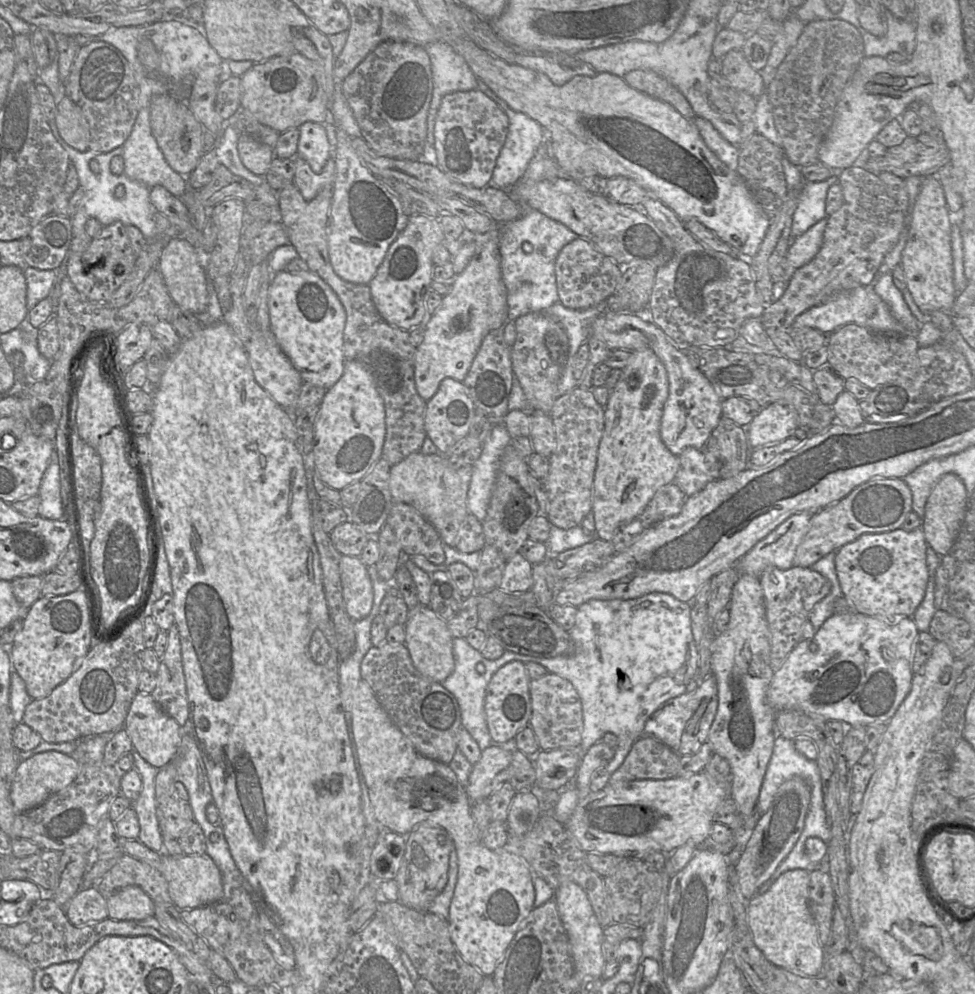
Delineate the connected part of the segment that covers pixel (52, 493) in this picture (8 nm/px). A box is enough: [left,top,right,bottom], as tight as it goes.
[38,452,64,520]

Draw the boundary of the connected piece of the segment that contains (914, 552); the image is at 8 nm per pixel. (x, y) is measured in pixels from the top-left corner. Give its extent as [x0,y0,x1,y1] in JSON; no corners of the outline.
[835,528,929,619]

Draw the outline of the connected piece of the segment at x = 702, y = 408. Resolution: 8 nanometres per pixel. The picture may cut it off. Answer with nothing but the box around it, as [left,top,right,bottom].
[591,311,723,456]

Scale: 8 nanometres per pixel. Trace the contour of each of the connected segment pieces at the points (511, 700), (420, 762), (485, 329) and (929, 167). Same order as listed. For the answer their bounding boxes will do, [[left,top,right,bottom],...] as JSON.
[[484,661,532,743],[351,679,534,976],[414,229,508,401],[863,134,950,179]]

